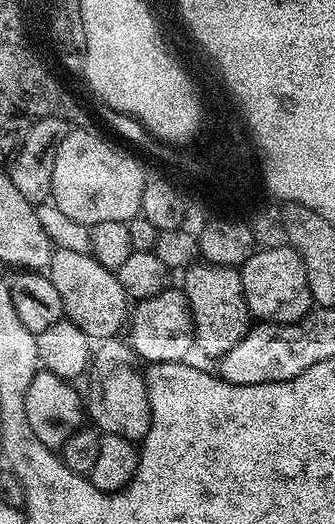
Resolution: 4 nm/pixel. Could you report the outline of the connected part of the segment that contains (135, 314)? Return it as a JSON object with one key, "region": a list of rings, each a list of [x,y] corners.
{"region":[[[168,289],[157,293],[148,299],[140,299],[134,304],[129,315],[129,342],[131,348],[144,364],[152,363],[181,363],[188,358],[187,354],[195,347],[195,327],[191,323],[191,310],[187,304],[187,297],[179,289]]]}

